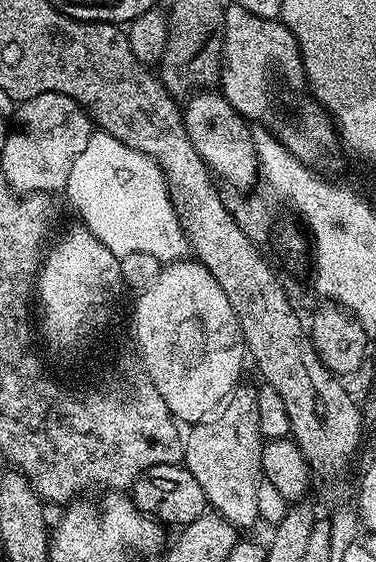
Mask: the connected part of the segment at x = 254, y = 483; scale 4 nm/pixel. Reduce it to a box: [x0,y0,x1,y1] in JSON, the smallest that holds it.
[182,383,265,531]

